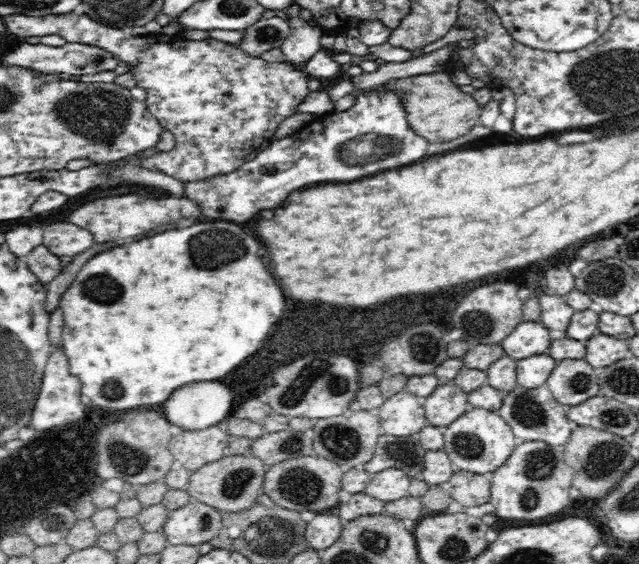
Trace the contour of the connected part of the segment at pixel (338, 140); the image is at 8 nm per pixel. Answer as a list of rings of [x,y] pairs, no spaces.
[[[388,89],[370,91],[369,94],[357,95],[355,105],[350,109],[317,116],[297,132],[278,140],[274,139],[264,151],[258,152],[254,159],[243,163],[236,171],[207,180],[186,182],[186,192],[183,193],[183,197],[196,204],[203,220],[226,219],[226,221],[242,223],[242,221],[256,217],[264,209],[280,207],[294,189],[306,189],[316,183],[354,181],[360,177],[374,175],[382,169],[392,169],[392,167],[414,163],[422,159],[426,153],[428,153],[428,140],[418,137],[410,128],[410,124],[406,122],[400,94],[394,94]]]

